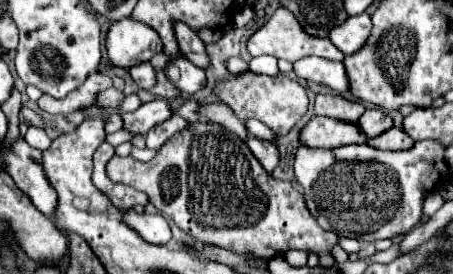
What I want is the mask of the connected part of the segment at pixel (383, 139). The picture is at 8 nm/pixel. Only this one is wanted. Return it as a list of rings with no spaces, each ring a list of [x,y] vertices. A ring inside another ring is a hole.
[[[390,128],[376,138],[370,138],[368,144],[378,150],[408,150],[414,146],[414,140],[402,128]]]

